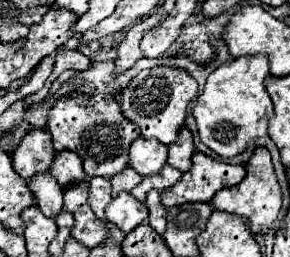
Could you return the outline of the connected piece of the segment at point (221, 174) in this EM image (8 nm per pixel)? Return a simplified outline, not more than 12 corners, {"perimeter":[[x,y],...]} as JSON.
{"perimeter":[[195,153],[191,169],[161,193],[165,207],[207,203],[245,177],[243,165]]}

